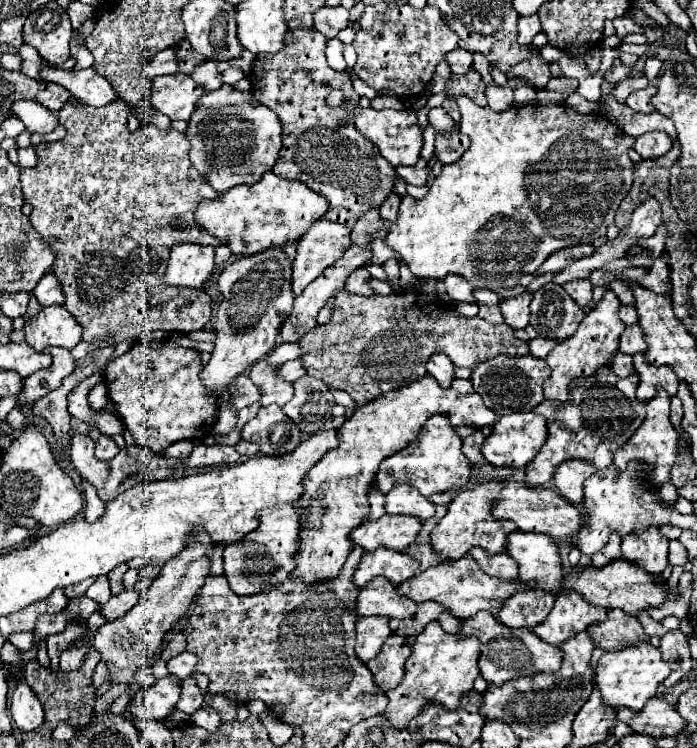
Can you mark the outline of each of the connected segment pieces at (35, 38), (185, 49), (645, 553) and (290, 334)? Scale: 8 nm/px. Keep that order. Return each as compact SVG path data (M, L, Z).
M56 1L32 11L22 29L24 43L32 45L50 65L62 65L70 57L70 35L68 13Z
M184 39L184 41L180 43L180 47L178 47L178 61L180 61L180 71L184 71L184 73L190 75L196 65L200 65L200 63L206 61L206 57L200 55L200 53L196 53L196 51L190 47L190 41Z
M648 527L638 535L628 535L622 539L622 559L652 575L660 575L668 567L668 539L658 527Z
M352 245L334 265L326 267L326 269L322 271L322 275L320 275L318 279L314 279L314 281L304 289L304 293L294 299L292 313L288 315L288 319L284 321L282 331L280 331L282 341L284 341L284 343L298 343L308 331L312 331L312 329L316 327L316 315L318 315L318 311L326 305L326 301L328 301L330 297L334 297L336 291L344 289L344 281L346 281L346 277L352 273L352 269L358 269L358 267L366 265L370 259L372 259L372 249L370 249L370 245L364 245L364 247Z

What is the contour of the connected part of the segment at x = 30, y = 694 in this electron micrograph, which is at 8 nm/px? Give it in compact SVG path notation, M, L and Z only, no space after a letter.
M24 681L16 685L10 697L10 713L20 731L34 731L44 723L42 703L38 703L38 697Z

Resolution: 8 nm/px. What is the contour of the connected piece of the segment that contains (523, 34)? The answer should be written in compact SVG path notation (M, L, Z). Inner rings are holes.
M538 15L520 17L520 21L518 21L518 43L530 45L538 31L540 31L540 19L538 19Z

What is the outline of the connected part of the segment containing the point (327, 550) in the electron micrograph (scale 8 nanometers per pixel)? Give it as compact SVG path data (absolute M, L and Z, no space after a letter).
M430 375L398 391L380 395L364 407L358 407L354 415L346 419L338 429L338 447L330 449L302 479L304 493L296 501L296 507L304 513L300 519L300 547L294 555L296 567L292 577L300 577L306 587L338 577L346 557L354 549L350 531L366 519L366 513L370 513L368 487L374 481L380 463L412 443L422 429L422 423L438 413L446 415L452 427L468 425L482 429L494 425L498 419L498 415L484 405L470 381L454 379L450 389L442 389Z

